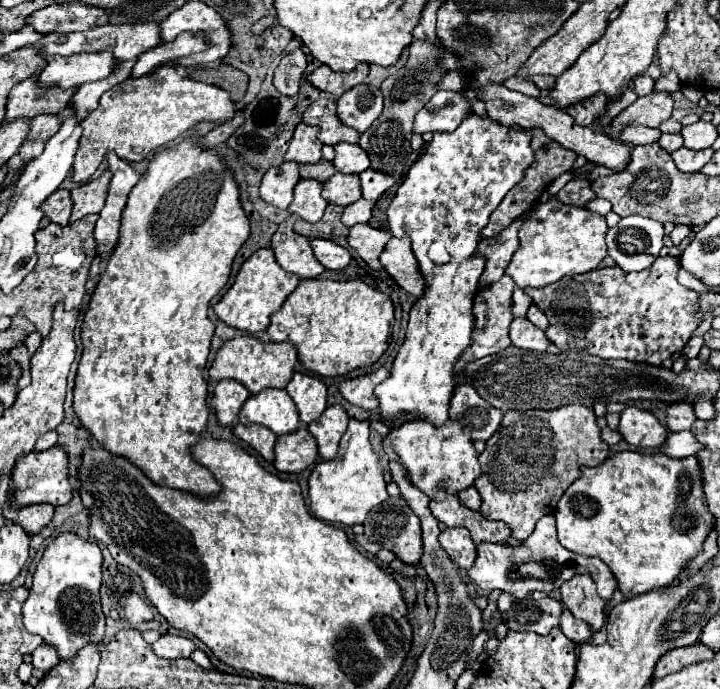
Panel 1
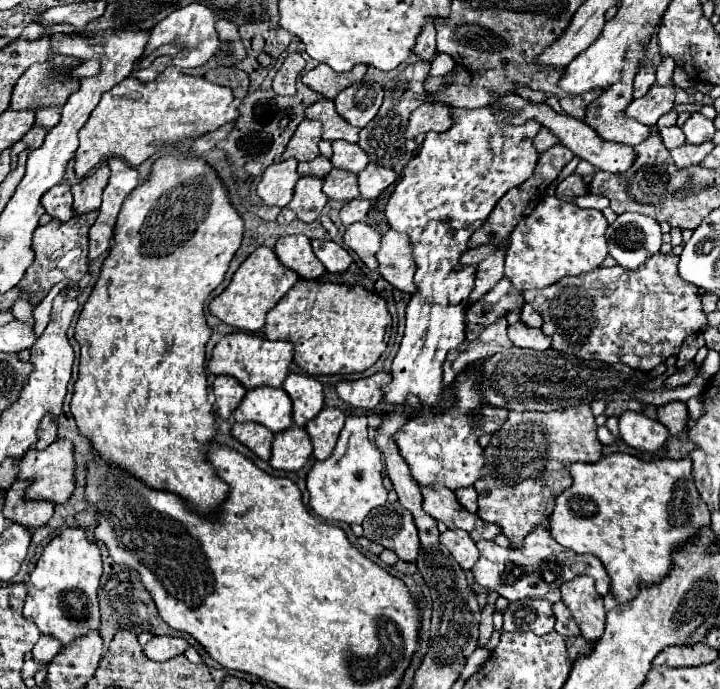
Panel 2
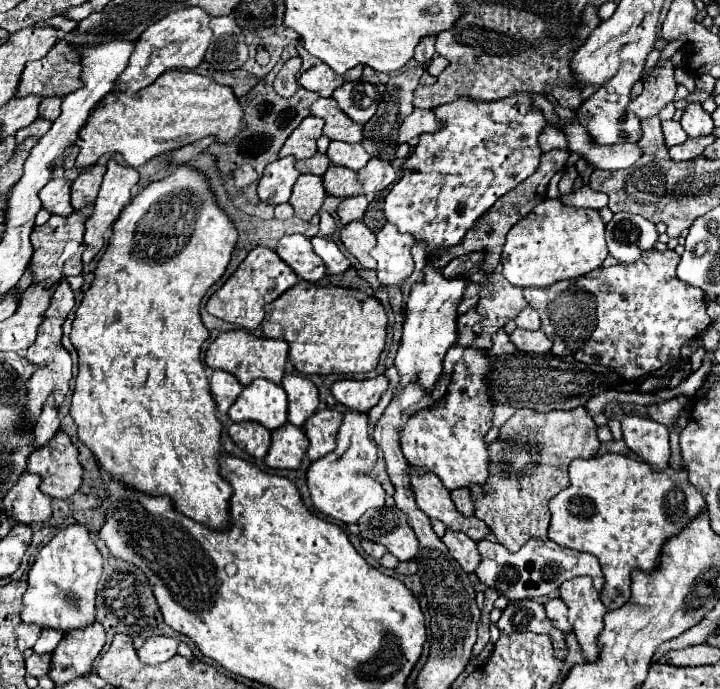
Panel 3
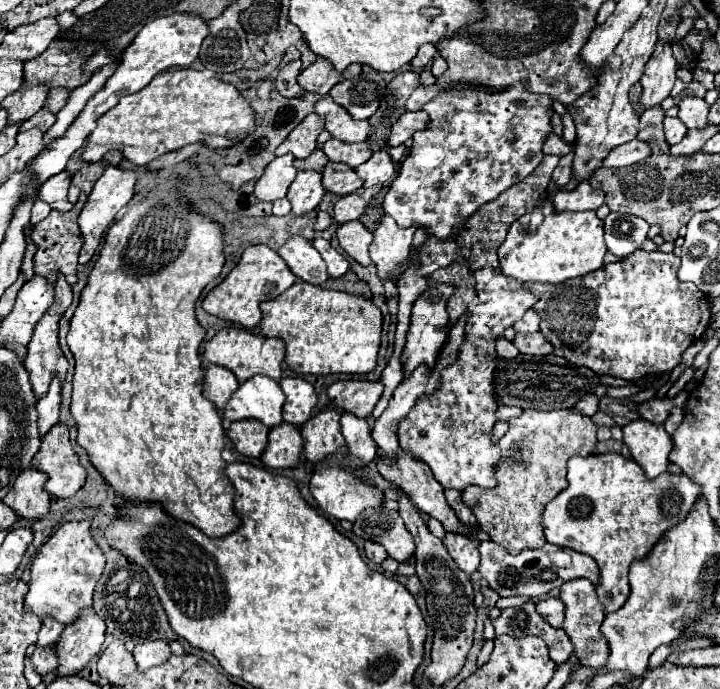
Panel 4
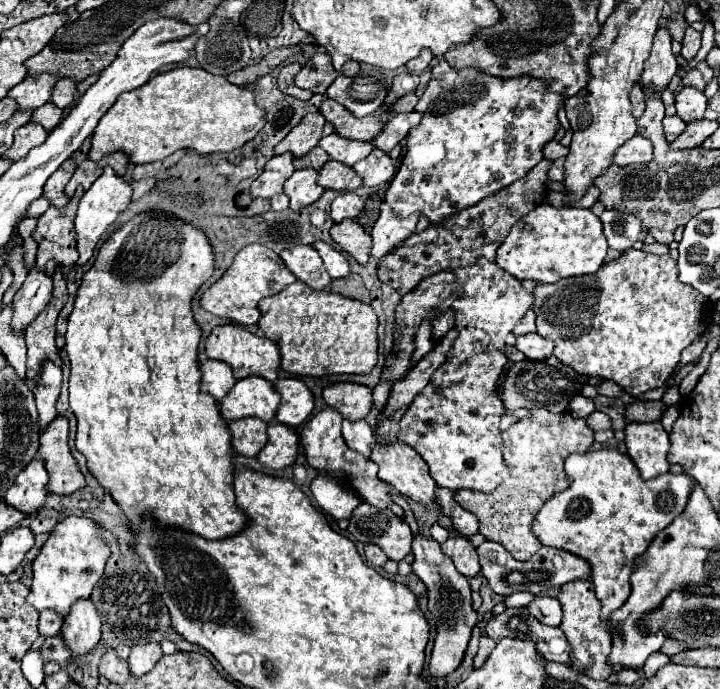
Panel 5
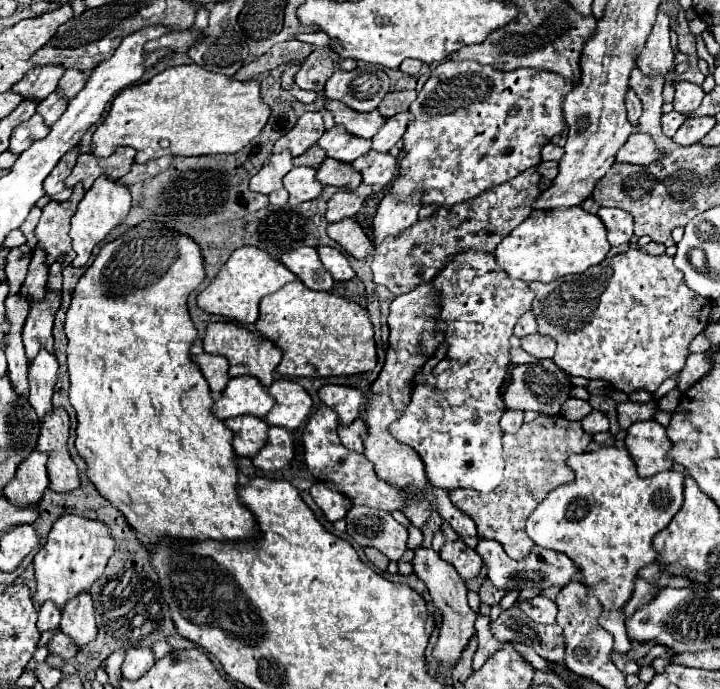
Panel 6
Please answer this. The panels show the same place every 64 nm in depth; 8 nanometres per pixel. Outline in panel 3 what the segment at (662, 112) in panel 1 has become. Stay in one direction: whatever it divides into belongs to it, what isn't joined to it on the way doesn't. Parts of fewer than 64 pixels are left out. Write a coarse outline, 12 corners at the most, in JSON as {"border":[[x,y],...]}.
{"border":[[658,60],[630,102],[638,118],[674,100],[674,64]]}

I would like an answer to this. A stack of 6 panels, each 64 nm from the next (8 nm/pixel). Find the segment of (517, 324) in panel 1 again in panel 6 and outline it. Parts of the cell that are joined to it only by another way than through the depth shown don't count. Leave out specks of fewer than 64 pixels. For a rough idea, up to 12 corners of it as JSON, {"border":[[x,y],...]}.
{"border":[[542,334],[522,338],[536,358],[554,358],[556,340]]}

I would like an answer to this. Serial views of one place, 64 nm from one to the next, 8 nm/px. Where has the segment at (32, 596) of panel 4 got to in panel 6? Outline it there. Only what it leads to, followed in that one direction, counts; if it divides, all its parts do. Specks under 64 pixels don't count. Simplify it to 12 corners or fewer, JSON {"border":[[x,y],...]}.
{"border":[[60,516],[34,556],[34,600],[62,608],[102,576],[106,524]]}

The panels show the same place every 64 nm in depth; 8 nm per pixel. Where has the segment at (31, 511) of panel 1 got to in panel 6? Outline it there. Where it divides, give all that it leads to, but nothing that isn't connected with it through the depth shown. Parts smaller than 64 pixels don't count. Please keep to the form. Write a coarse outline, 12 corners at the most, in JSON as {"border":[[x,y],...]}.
{"border":[[46,452],[18,464],[4,496],[36,506],[48,488]]}

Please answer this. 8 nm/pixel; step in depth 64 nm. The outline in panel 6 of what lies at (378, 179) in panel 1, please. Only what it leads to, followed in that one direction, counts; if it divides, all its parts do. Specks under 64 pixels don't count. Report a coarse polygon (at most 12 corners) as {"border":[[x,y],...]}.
{"border":[[374,150],[352,166],[366,184],[384,188],[398,176],[398,160]]}

